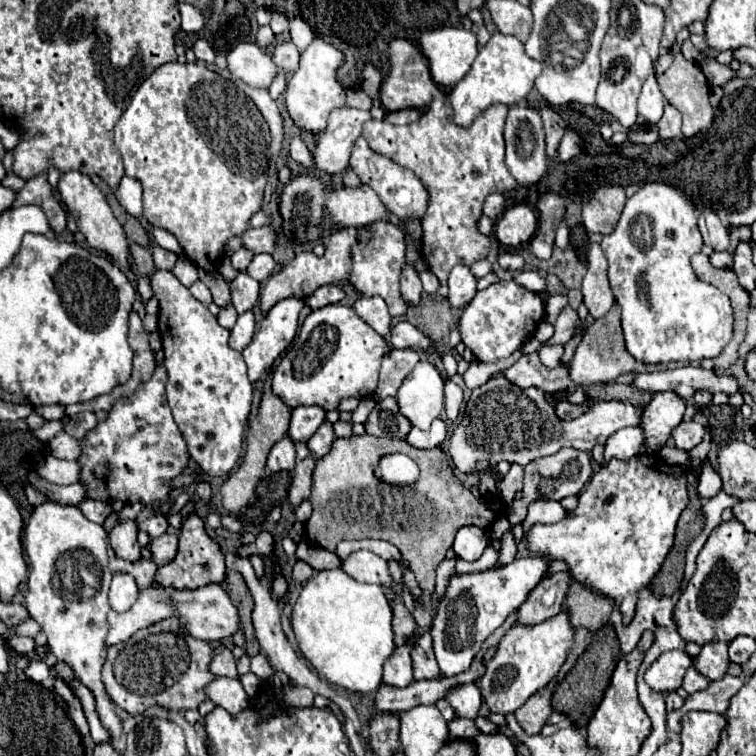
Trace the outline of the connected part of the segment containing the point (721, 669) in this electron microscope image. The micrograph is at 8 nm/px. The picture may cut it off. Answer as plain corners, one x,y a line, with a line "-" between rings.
711,643
701,649
701,653
695,659
693,665
701,675
705,675
709,681
717,681
727,675
729,667
729,653
727,643

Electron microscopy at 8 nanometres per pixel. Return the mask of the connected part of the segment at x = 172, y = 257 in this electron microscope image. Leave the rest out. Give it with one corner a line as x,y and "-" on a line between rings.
153,245
151,251
153,251
153,261
155,261
155,267
157,267
157,269
171,271
171,269
175,267
177,259
179,259
175,253
171,253
171,251
167,251
167,249
159,247
159,245

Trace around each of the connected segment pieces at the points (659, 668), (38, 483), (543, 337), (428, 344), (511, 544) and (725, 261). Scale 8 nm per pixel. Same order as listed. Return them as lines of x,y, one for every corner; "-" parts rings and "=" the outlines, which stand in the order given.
667,651
647,669
645,683
655,691
671,693
681,687
681,681
691,665
693,659
685,651
=
35,471
29,473
29,481
33,481
33,485
39,491
43,491
53,503
59,503
59,505
79,505
89,493
89,487
81,481
73,483
73,485
53,485
53,483
41,479
=
543,319
543,321
537,325
537,331
535,331
535,339
537,339
539,343
547,343
547,341
553,337
553,331
555,331
555,327
=
397,323
391,329
391,345
397,349
433,349
433,339
427,337
423,331
415,329
411,323
=
505,533
505,535
501,537
499,559
497,559
497,563
493,565
493,569
503,567
503,565
509,565
509,563
515,559
515,553
517,553
517,545
515,545
515,539
513,539
513,533
=
723,251
723,253
713,253
713,255
709,257
709,261
711,261
713,267
725,267
725,269
729,269
729,267
733,265
733,257
731,257
727,251

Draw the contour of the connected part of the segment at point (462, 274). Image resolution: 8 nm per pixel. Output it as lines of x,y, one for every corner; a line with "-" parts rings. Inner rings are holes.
457,265
449,275
449,303
453,307
467,307
477,293
477,277
465,265

